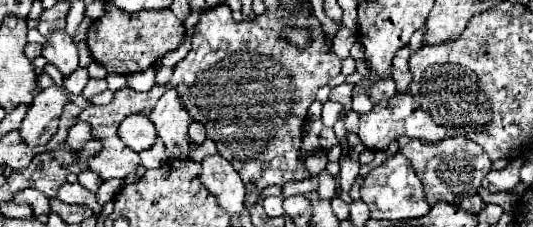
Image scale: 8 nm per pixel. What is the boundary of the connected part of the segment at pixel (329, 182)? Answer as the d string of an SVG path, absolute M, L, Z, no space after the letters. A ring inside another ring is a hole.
M322 170L318 174L318 182L320 182L320 186L318 186L318 196L320 198L334 198L336 196L336 192L338 192L336 190L336 178L332 174Z

